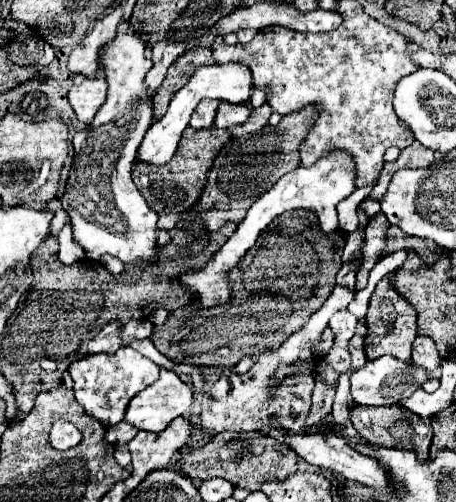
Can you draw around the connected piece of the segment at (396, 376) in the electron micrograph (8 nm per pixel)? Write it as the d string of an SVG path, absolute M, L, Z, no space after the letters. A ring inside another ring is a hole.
M380 356L378 360L366 362L364 368L352 372L350 376L350 396L354 404L360 406L392 406L398 400L410 396L414 390L418 390L426 382L428 374L422 372L422 368L406 362L398 362L392 356Z

